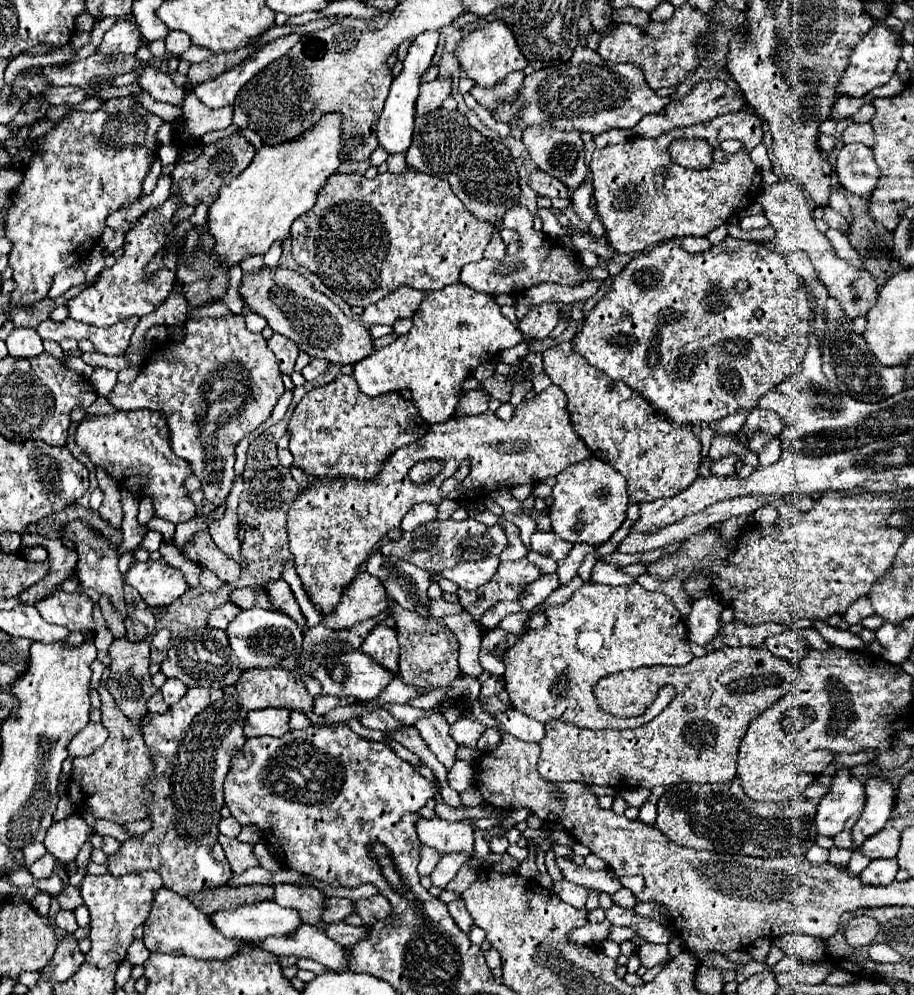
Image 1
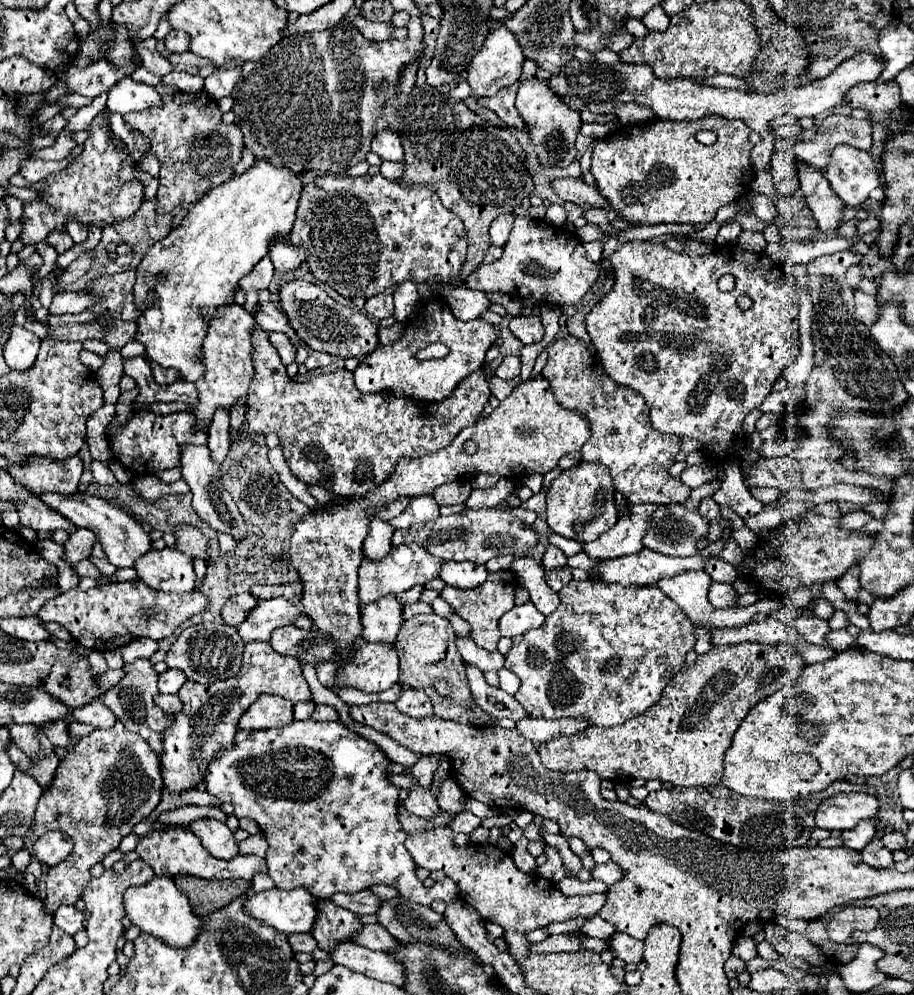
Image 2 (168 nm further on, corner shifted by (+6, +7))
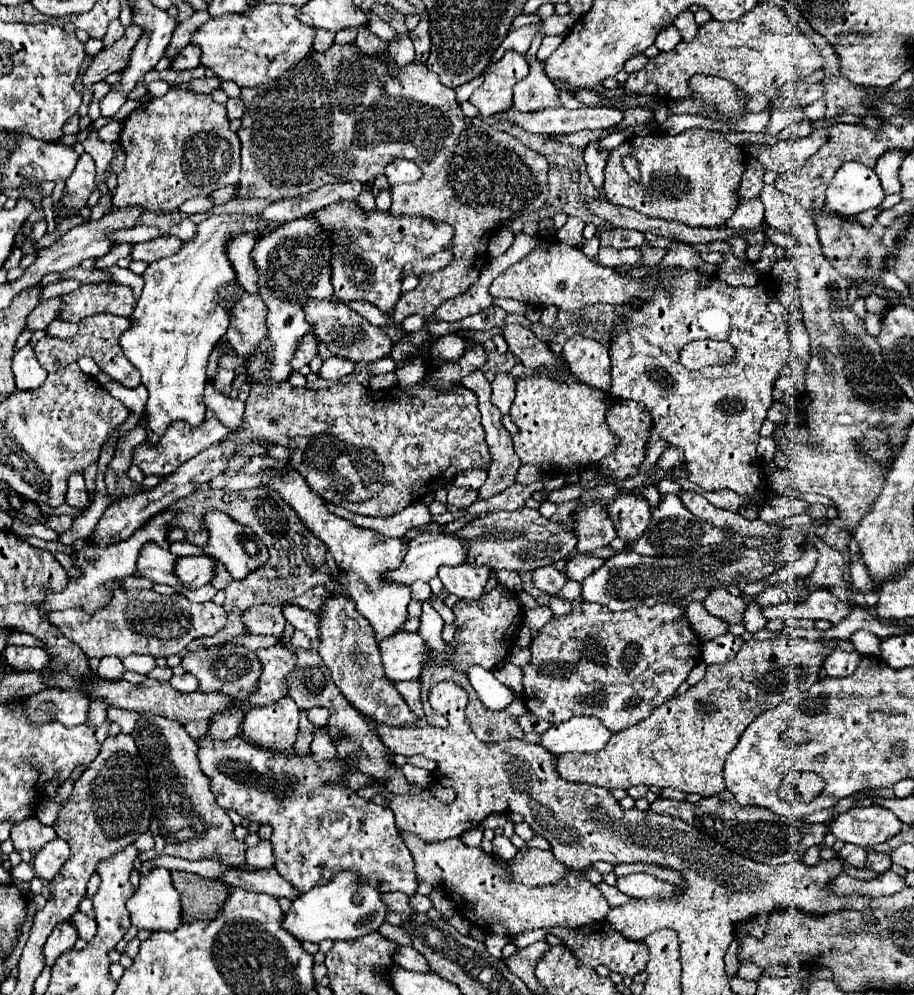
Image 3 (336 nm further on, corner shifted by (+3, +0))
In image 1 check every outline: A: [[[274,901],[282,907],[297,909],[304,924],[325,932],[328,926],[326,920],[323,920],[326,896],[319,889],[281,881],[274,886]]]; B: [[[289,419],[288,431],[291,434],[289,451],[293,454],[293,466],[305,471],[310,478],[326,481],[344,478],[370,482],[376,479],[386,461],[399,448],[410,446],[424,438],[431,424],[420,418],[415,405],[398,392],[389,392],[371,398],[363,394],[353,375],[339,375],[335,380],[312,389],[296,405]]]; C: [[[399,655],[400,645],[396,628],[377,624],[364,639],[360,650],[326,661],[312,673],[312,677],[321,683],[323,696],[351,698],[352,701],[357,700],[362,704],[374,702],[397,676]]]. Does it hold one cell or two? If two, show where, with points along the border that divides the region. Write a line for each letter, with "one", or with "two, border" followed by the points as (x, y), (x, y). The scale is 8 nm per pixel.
A: one
B: one
C: two, border (360, 650), (370, 654), (396, 675)

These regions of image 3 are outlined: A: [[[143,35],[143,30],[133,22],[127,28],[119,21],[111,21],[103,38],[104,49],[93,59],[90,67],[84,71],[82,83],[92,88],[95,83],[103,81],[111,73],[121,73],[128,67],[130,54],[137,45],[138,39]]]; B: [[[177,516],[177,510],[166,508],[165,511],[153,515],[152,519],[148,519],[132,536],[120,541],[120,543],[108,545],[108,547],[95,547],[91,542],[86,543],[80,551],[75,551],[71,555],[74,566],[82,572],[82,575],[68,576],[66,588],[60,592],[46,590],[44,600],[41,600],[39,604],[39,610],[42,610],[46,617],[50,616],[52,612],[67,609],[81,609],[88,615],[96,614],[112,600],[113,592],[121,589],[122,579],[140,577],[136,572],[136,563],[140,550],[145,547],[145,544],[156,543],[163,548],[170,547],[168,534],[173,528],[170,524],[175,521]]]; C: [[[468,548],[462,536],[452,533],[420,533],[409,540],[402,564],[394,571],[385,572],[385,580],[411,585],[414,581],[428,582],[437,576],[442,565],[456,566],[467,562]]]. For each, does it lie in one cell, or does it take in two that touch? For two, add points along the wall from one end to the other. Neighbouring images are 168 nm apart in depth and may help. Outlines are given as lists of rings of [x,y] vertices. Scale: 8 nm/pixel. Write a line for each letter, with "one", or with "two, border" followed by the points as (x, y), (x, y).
A: two, border (125, 28), (122, 35), (111, 45), (104, 48)
B: one
C: one

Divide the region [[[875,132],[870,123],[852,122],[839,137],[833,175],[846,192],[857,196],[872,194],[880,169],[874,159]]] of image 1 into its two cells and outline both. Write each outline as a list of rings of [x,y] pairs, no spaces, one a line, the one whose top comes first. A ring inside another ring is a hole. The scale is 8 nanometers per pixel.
[[[852,122],[841,133],[839,137],[839,145],[848,145],[850,143],[861,143],[866,147],[874,147],[875,132],[870,123]]]
[[[861,143],[839,145],[833,175],[846,192],[857,196],[872,194],[880,176],[872,148]]]

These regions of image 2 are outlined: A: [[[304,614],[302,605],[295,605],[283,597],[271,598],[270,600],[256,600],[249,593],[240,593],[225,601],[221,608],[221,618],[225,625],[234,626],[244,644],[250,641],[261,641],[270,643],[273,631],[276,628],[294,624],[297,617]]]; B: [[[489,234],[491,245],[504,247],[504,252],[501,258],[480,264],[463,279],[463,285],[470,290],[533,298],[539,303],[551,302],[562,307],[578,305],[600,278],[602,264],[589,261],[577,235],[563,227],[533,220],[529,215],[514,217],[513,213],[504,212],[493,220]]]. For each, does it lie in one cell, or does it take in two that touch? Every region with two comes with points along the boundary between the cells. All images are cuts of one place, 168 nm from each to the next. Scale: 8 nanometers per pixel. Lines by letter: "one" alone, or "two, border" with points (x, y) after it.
A: two, border (257, 601), (246, 615), (236, 627)
B: two, border (514, 217), (507, 239), (503, 244), (504, 246)

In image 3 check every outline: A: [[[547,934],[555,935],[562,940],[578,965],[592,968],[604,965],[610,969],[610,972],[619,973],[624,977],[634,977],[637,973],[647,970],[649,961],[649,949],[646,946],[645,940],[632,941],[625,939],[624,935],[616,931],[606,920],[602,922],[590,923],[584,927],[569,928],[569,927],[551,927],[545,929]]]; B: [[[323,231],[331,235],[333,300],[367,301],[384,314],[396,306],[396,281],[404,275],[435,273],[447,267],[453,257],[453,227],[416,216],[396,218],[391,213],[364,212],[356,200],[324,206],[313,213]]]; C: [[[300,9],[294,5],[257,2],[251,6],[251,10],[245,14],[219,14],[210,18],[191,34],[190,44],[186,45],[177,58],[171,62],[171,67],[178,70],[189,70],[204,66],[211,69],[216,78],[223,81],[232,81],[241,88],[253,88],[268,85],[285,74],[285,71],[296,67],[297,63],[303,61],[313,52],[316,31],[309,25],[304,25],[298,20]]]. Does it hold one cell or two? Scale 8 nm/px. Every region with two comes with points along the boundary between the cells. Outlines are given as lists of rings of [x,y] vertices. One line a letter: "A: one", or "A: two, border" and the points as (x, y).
A: one
B: one
C: two, border (191, 43), (200, 50), (201, 64)

